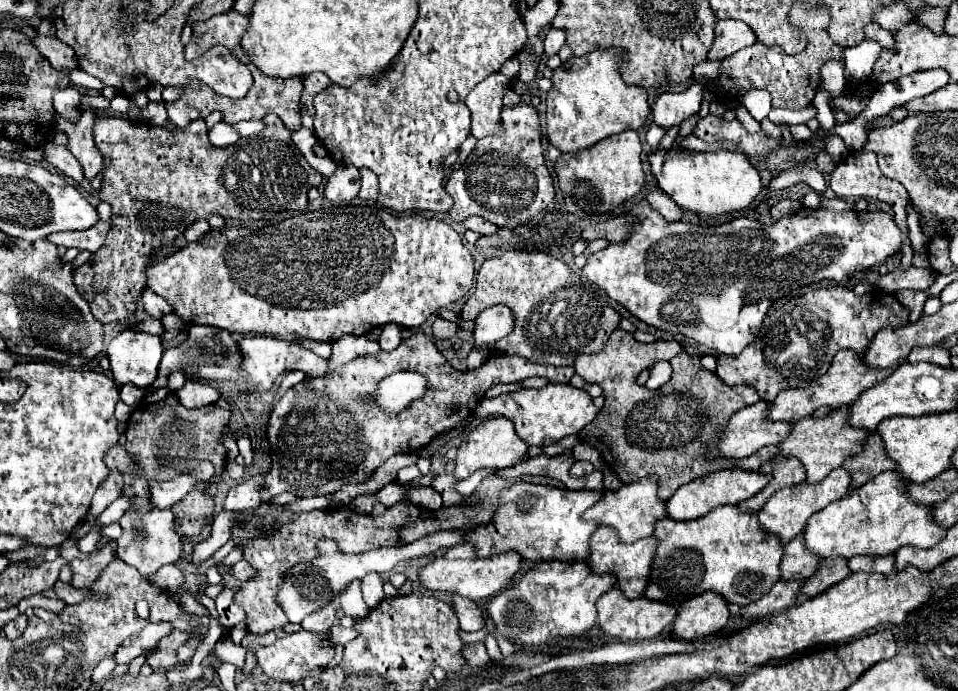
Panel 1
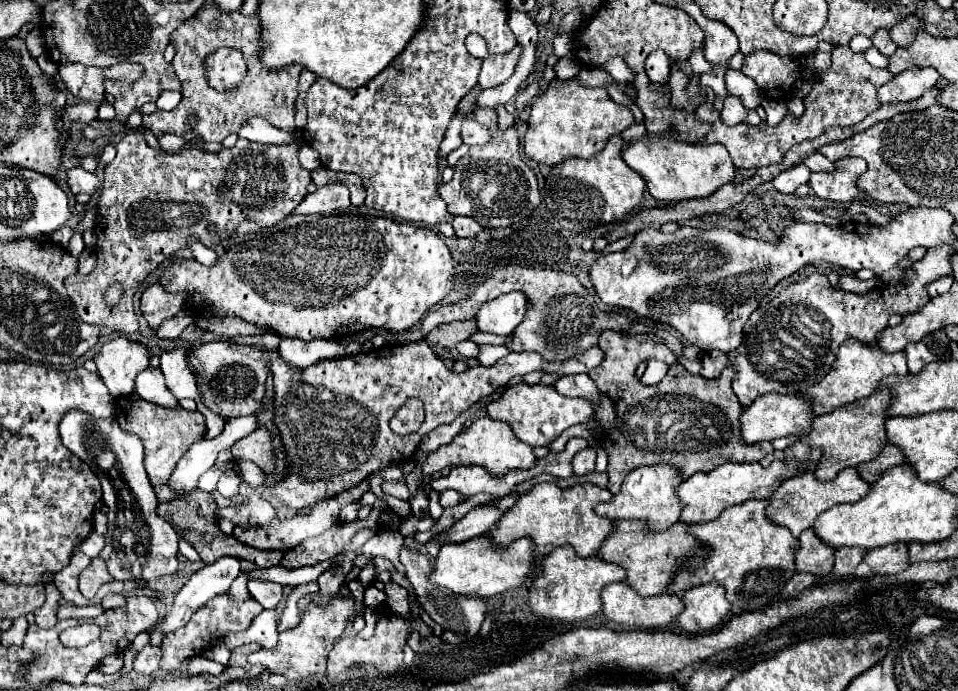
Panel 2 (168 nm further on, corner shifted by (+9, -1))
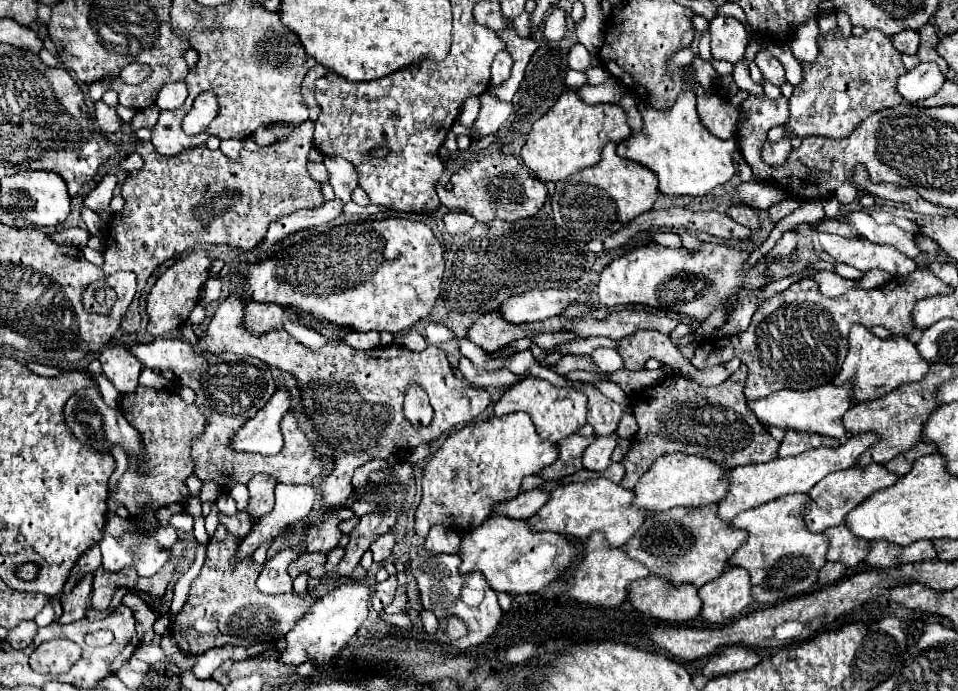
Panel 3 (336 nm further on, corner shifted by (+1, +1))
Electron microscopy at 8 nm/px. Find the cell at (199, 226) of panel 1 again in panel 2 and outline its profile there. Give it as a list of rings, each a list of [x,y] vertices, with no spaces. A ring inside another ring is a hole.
[[[188,237],[188,247],[192,249],[194,259],[196,259],[198,263],[210,265],[212,261],[216,261],[216,253],[214,253],[210,247],[206,247],[198,237]]]

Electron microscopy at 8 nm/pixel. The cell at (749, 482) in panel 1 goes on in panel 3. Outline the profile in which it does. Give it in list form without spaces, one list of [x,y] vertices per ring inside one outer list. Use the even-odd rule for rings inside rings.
[[[858,433],[858,435],[852,435],[840,447],[818,447],[812,451],[804,451],[802,455],[796,455],[796,457],[786,457],[786,459],[778,457],[768,463],[752,463],[752,465],[744,465],[744,467],[734,467],[726,473],[726,479],[730,481],[730,489],[728,489],[726,497],[720,501],[718,515],[724,521],[732,521],[738,513],[754,509],[754,507],[774,501],[778,497],[784,497],[790,493],[808,493],[828,473],[854,467],[856,461],[860,459],[860,455],[866,449],[870,449],[872,445],[876,445],[876,441],[878,441],[876,433]]]

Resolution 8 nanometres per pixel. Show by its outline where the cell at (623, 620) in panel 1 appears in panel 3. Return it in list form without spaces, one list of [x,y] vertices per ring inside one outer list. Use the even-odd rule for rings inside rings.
[[[658,575],[634,581],[628,587],[628,599],[634,609],[642,611],[644,615],[670,623],[692,621],[700,615],[702,609],[698,587],[690,583],[676,587],[668,579]]]

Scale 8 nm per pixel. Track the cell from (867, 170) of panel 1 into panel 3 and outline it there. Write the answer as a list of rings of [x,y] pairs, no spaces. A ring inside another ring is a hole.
[[[840,185],[838,189],[836,189],[836,199],[840,201],[840,203],[852,203],[854,199],[858,197],[858,193],[856,193],[856,189],[852,187],[852,185]]]

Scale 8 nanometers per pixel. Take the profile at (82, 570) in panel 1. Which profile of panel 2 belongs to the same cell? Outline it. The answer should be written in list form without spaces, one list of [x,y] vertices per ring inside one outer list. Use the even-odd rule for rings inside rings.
[[[96,557],[92,559],[92,563],[80,573],[78,577],[78,583],[80,583],[80,591],[86,595],[86,597],[94,597],[98,587],[106,581],[112,581],[112,575],[108,573],[106,569],[106,561]]]

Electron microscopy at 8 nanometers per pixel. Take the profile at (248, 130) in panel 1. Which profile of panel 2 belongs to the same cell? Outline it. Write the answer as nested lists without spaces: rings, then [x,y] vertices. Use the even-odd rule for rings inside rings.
[[[250,117],[238,131],[238,137],[244,137],[248,141],[258,141],[258,143],[272,143],[272,145],[290,145],[290,143],[300,143],[302,133],[286,133],[276,129],[274,125],[268,125],[268,121],[260,117]]]

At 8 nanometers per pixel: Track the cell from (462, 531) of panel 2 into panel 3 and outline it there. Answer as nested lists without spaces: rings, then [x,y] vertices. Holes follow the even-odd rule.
[[[536,487],[536,489],[530,489],[526,493],[520,493],[516,499],[508,501],[508,503],[500,503],[496,505],[494,513],[498,515],[508,515],[512,519],[530,519],[540,507],[544,507],[548,503],[548,497],[550,493],[542,487]]]

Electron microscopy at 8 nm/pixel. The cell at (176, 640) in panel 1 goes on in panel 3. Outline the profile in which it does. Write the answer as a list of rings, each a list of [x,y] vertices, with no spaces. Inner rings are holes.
[[[218,525],[206,547],[206,561],[200,575],[190,583],[190,591],[182,609],[174,615],[170,633],[176,639],[180,651],[184,653],[202,653],[212,647],[222,645],[242,645],[250,647],[254,643],[280,643],[286,633],[302,619],[310,605],[316,603],[316,597],[310,601],[310,593],[296,595],[266,595],[256,587],[256,579],[264,565],[254,563],[250,557],[236,559],[240,539],[226,531],[224,525]]]

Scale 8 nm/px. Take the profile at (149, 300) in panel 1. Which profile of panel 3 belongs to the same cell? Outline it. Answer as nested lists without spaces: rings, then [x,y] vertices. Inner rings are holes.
[[[196,247],[194,251],[186,253],[182,259],[178,259],[172,267],[168,267],[158,277],[158,281],[154,283],[154,287],[150,289],[150,293],[146,297],[146,313],[148,313],[146,329],[152,337],[162,337],[164,333],[168,333],[176,327],[182,327],[188,321],[188,315],[198,305],[200,289],[208,279],[210,265],[212,265],[212,261],[210,261],[210,257],[206,257],[206,249]]]

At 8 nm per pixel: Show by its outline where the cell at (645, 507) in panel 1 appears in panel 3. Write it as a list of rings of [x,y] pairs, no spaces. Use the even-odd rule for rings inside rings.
[[[686,453],[664,455],[656,459],[650,471],[644,473],[636,483],[634,505],[644,507],[646,511],[666,511],[672,507],[700,507],[708,503],[718,503],[724,499],[728,491],[726,471],[728,469],[720,467],[716,461],[710,461],[700,455],[686,455]]]

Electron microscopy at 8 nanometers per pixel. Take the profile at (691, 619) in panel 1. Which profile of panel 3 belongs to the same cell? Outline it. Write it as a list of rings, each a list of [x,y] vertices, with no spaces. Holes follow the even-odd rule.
[[[730,567],[718,579],[698,589],[704,601],[702,617],[710,623],[724,623],[736,619],[750,603],[750,573],[742,567]]]

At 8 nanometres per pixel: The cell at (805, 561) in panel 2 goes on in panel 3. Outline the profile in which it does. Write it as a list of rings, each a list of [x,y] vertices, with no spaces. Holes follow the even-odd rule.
[[[838,525],[838,527],[830,527],[830,531],[826,533],[830,539],[830,549],[828,549],[828,561],[840,561],[846,567],[856,567],[860,565],[866,555],[868,555],[868,547],[870,543],[866,539],[856,537],[846,525]]]

